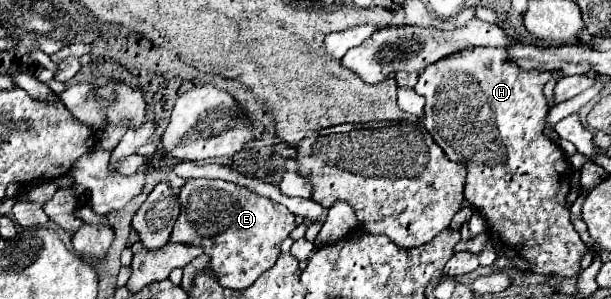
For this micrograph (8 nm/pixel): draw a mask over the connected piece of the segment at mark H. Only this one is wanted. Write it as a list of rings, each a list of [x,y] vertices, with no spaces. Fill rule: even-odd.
[[[468,47],[428,65],[414,87],[426,99],[424,127],[452,161],[464,161],[468,175],[464,185],[466,201],[486,219],[488,233],[514,249],[532,273],[554,277],[576,277],[580,261],[588,251],[586,243],[570,223],[566,197],[570,193],[570,163],[564,151],[544,135],[544,117],[548,103],[542,93],[550,77],[562,77],[550,71],[522,71],[506,61],[508,53],[494,47]]]

